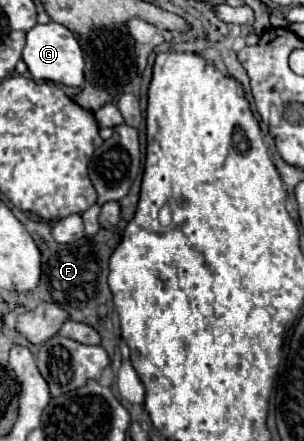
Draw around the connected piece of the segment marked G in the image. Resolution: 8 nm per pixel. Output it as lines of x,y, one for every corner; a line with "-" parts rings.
54,21
46,25
34,25
28,31
26,47
22,51
22,59
28,65
28,71
32,73
32,79
36,81
54,81
68,87
84,87
84,57
78,41
74,39
72,31
64,25
58,25

